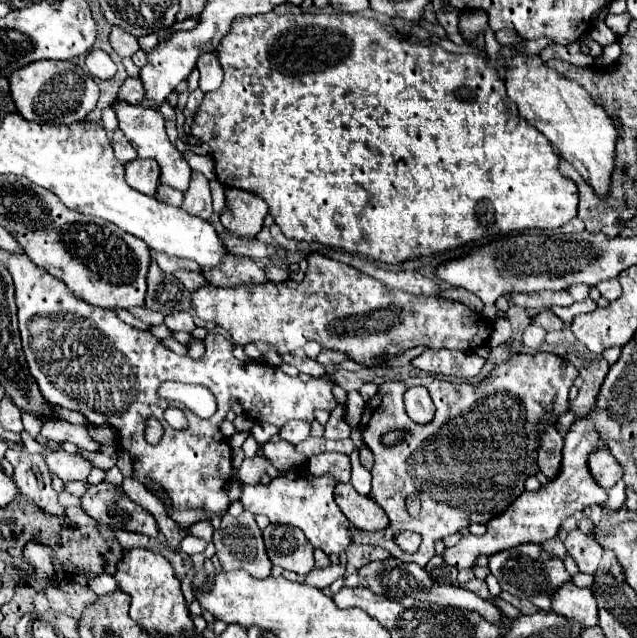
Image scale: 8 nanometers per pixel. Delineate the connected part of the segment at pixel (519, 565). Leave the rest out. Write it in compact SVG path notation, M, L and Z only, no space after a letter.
M525 544L525 546L513 548L513 550L497 552L497 554L489 556L489 568L491 568L491 574L499 580L501 590L533 602L533 604L535 604L539 610L543 610L543 612L551 610L553 594L555 594L565 582L571 582L571 576L569 576L569 572L565 570L563 560L551 556L549 552L545 552L539 544Z

